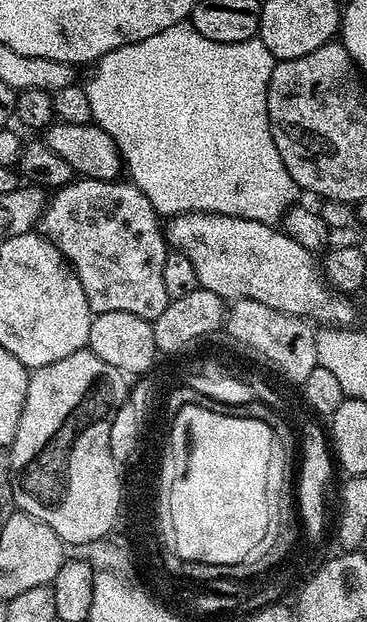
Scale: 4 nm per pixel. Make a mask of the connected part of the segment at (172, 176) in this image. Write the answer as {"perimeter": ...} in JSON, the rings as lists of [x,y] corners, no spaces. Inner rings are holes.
{"perimeter":[[[182,22],[175,26],[167,26],[167,30],[159,30],[159,34],[151,34],[151,38],[143,38],[143,42],[131,42],[127,46],[119,46],[106,56],[96,61],[92,69],[93,77],[84,81],[87,102],[91,106],[92,123],[98,124],[115,142],[123,161],[124,171],[129,172],[128,179],[143,194],[147,194],[147,202],[151,202],[158,217],[172,218],[181,212],[214,212],[235,218],[248,220],[272,221],[273,200],[285,200],[288,196],[298,195],[297,183],[287,174],[287,166],[283,166],[283,158],[279,158],[279,150],[273,141],[269,115],[267,114],[267,86],[271,82],[271,70],[274,66],[273,55],[259,38],[243,42],[211,42],[205,40],[203,34],[193,29],[192,23]]]}

